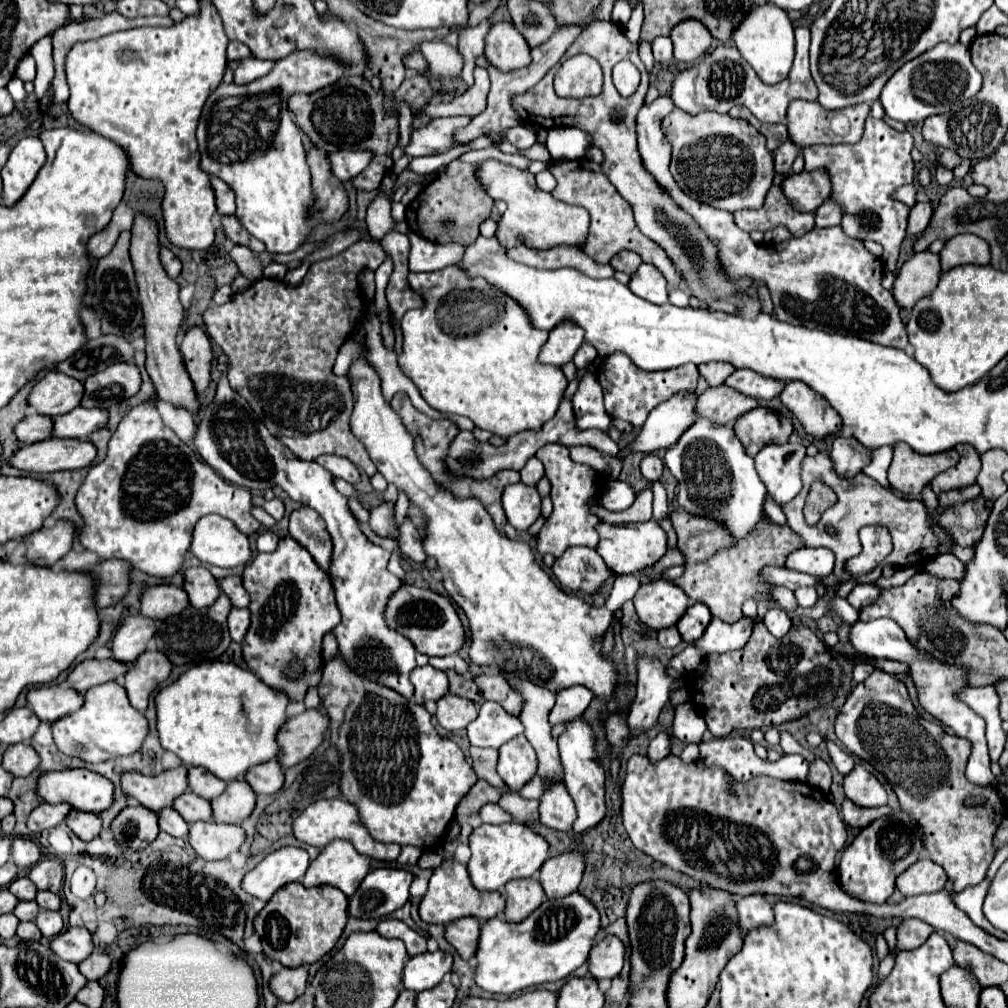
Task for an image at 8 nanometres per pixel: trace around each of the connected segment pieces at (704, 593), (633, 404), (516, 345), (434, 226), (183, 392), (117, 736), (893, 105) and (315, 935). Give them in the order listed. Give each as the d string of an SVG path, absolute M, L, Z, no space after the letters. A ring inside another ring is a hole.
M674 510L670 514L670 518L672 518L674 530L678 534L678 550L682 550L682 554L684 554L684 574L672 582L676 586L680 586L688 594L690 600L706 604L710 608L712 616L716 616L728 624L734 624L742 618L742 604L746 600L750 600L750 598L752 600L770 600L768 594L774 586L758 576L760 570L764 566L784 566L790 552L804 548L804 540L794 530L790 530L790 526L774 524L768 518L760 520L758 526L754 528L754 532L746 534L744 538L730 536L726 532L726 526L722 526L722 522L718 522L718 520L712 520L708 516L692 516L686 510Z
M614 354L614 356L604 358L604 362L600 364L598 376L604 384L604 404L606 404L608 416L612 420L616 420L616 418L626 420L634 428L640 428L652 408L656 408L658 404L662 404L664 400L668 400L672 394L676 394L680 390L694 390L700 374L694 364L678 366L678 368L672 368L666 372L642 372L640 368L634 366L628 356Z
M446 266L442 270L434 270L434 272L426 272L426 274L408 274L408 284L410 284L410 288L414 288L416 292L420 292L424 296L426 306L424 306L424 310L408 310L402 316L400 328L402 328L404 342L402 342L402 354L398 356L398 366L418 386L422 398L434 410L448 412L448 414L458 414L458 416L468 416L482 430L488 430L488 432L492 432L496 436L502 436L502 438L508 438L510 434L524 432L524 430L530 430L530 428L540 428L546 420L550 420L556 414L556 408L560 404L560 394L564 394L568 382L566 382L560 368L544 366L544 364L538 362L538 352L540 352L542 344L546 342L548 334L546 332L534 332L534 328L530 328L530 320L526 320L526 316L522 316L522 308L518 308L518 304L514 304L514 300L510 300L508 296L502 296L502 292L490 288L484 280L470 280L456 266Z
M454 160L446 166L446 170L432 180L406 208L406 222L412 232L436 242L458 242L458 244L470 244L480 236L480 224L490 218L490 210L494 200L486 196L486 190L480 180L476 180L476 166L478 164L466 164L462 160ZM452 222L452 226L448 226Z
M138 212L132 226L132 244L130 244L130 260L134 266L134 276L140 292L140 306L144 314L144 338L146 338L146 370L154 382L156 394L160 400L166 400L174 406L186 406L190 410L198 410L198 396L194 392L194 384L182 364L182 354L176 346L176 332L180 322L184 320L184 308L178 300L180 284L168 278L166 270L160 262L160 240L158 240L158 224L146 214Z
M114 680L84 692L82 708L54 722L52 734L58 750L66 756L76 756L84 762L106 762L114 756L130 756L138 752L148 734L148 722L142 712L130 708L130 702L126 700L126 690L120 682Z
M942 42L934 46L930 52L924 52L922 56L906 62L904 68L898 70L886 82L880 94L880 102L890 118L900 120L904 124L908 122L918 124L932 114L948 112L956 102L974 98L980 88L982 88L982 76L972 64L968 46L960 42L956 44Z
M300 882L282 886L254 918L254 930L262 940L264 954L270 960L280 962L282 966L292 968L318 962L324 954L334 948L346 926L346 904L348 898L338 892L338 888L304 888Z

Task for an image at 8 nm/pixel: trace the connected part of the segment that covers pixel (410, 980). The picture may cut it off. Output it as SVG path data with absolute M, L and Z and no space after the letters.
M436 950L436 952L424 952L422 956L414 956L414 960L408 960L402 972L402 986L412 992L430 990L440 984L444 974L448 974L452 968L452 956Z

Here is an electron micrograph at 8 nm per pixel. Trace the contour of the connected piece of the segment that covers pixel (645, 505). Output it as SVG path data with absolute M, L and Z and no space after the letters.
M644 490L642 494L638 494L636 502L632 504L624 512L610 512L610 510L604 510L602 504L598 504L598 498L592 498L590 502L590 512L596 514L602 522L608 522L610 524L629 524L638 522L648 522L653 518L653 493L652 490Z

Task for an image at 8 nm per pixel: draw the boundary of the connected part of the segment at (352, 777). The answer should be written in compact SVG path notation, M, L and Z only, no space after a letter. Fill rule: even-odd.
M340 654L326 660L318 694L330 716L330 742L338 750L342 764L340 792L346 802L356 806L360 822L366 826L368 834L380 842L394 842L400 846L410 844L422 850L434 850L440 846L436 842L446 836L458 802L478 780L458 744L436 732L432 716L422 704L410 702L396 690L356 674ZM432 778L442 778L442 786Z

